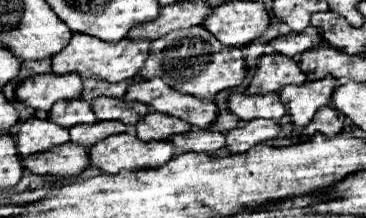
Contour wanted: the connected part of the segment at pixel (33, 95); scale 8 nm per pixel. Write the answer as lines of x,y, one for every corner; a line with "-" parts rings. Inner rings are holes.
40,74
32,76
28,82
20,82
16,88
16,98
34,110
48,112
58,100
80,98
82,80
76,74

